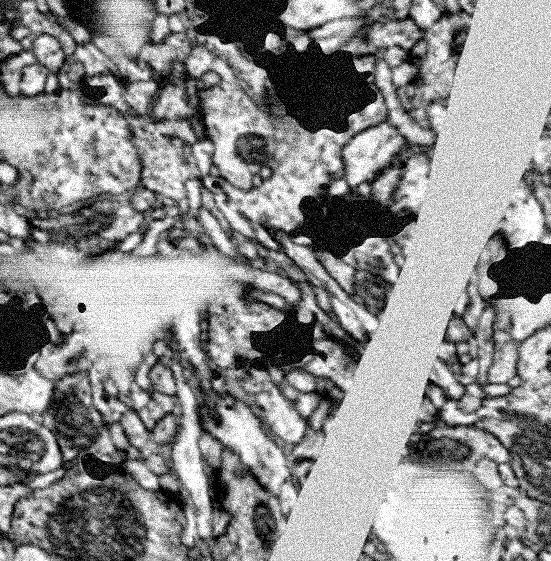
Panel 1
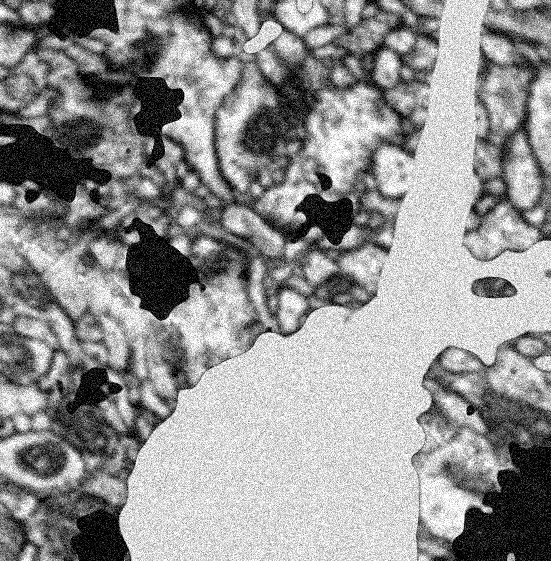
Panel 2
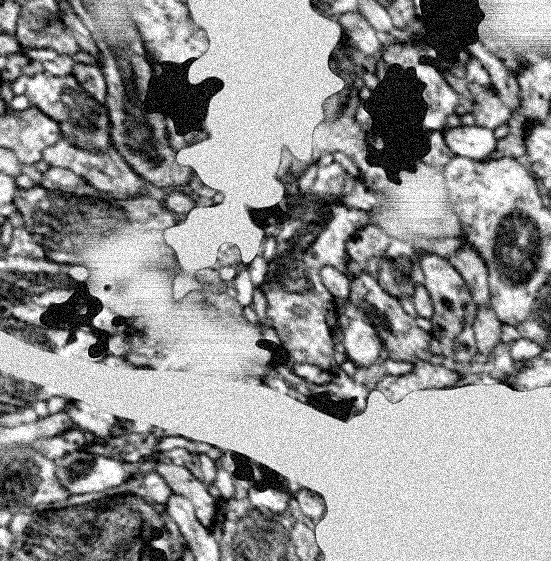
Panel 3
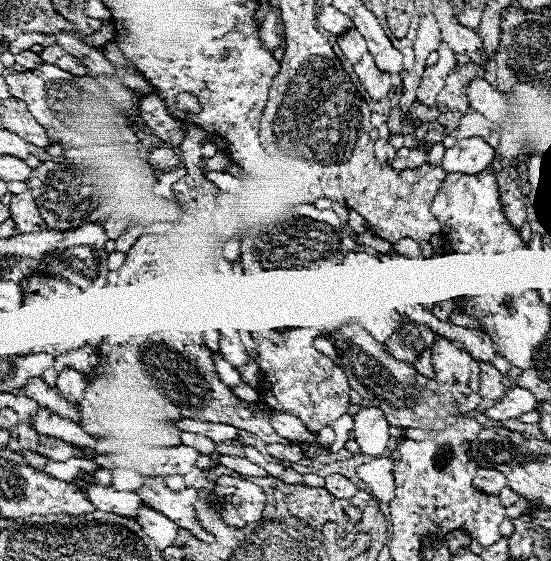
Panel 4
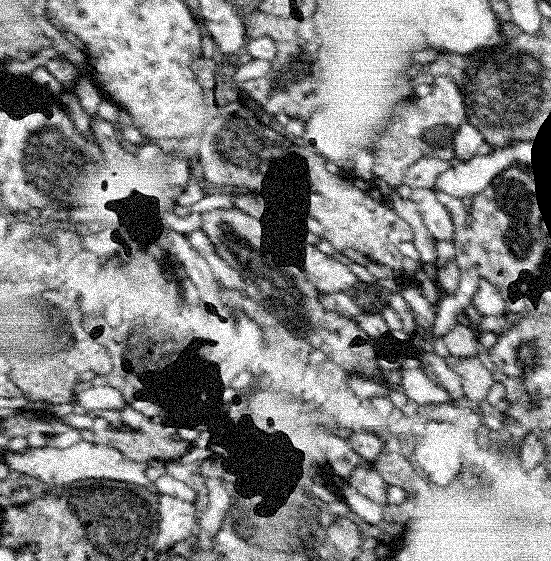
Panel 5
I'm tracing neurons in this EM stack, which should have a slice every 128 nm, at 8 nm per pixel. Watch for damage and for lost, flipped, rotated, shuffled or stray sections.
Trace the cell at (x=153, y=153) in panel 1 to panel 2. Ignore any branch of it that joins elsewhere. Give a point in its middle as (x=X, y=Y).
(x=87, y=124)

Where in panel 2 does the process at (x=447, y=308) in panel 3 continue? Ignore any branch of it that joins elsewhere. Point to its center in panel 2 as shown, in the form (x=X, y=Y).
(x=373, y=269)

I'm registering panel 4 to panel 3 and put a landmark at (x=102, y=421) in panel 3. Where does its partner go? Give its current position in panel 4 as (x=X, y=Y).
(x=89, y=420)

